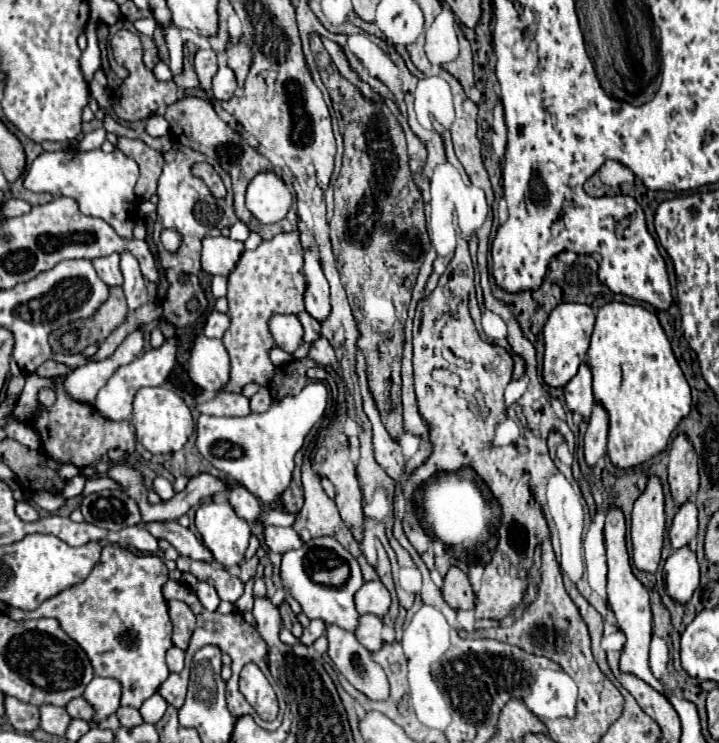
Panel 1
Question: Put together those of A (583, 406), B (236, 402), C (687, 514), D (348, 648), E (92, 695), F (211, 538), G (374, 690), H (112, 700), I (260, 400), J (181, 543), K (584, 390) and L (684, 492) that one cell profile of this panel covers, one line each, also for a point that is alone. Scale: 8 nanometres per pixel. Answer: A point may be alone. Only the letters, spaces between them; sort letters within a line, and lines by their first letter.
A K
B
C
D G
E H
F
I
J
L

